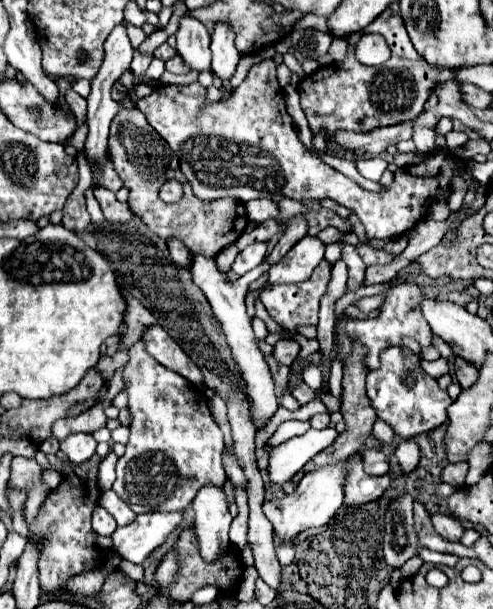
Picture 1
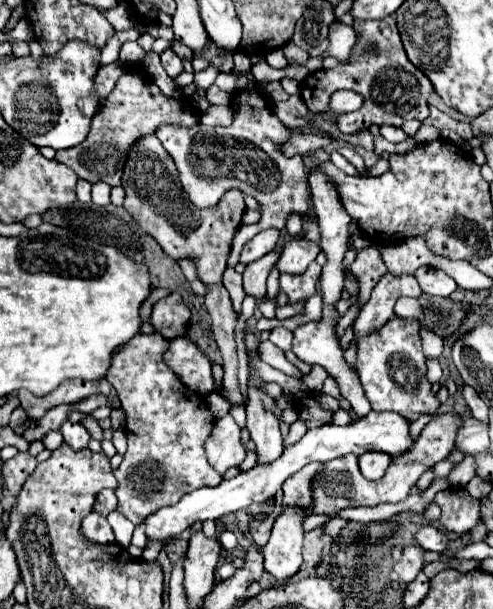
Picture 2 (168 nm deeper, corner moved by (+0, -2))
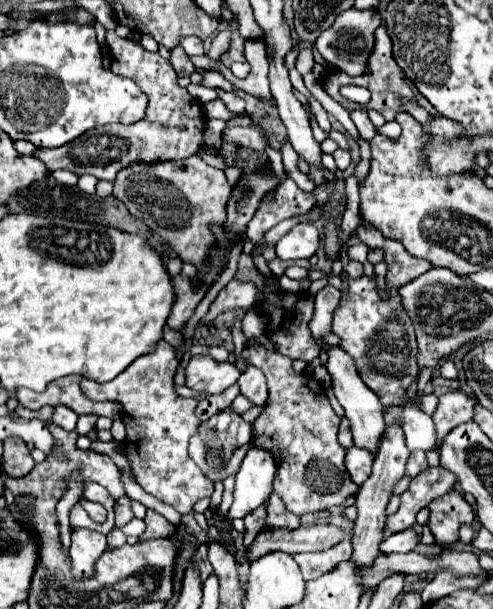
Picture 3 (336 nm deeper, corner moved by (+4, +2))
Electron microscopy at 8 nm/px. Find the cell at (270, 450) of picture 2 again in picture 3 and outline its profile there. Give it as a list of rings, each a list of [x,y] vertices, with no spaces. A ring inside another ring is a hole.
[[[251,446],[241,462],[237,472],[237,484],[233,492],[233,506],[228,511],[227,519],[243,518],[257,506],[261,506],[271,496],[271,484],[277,474],[275,460],[265,448]]]

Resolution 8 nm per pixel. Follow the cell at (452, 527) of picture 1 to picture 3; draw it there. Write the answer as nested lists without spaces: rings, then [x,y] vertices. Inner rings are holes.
[[[409,528],[409,530],[401,530],[393,536],[389,536],[387,540],[381,542],[381,552],[383,554],[391,554],[391,552],[411,552],[415,550],[415,546],[419,544],[419,534]]]

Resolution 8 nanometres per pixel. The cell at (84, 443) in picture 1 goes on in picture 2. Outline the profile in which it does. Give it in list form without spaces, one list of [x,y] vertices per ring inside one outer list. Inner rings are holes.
[[[65,420],[65,424],[61,424],[61,434],[63,434],[65,442],[71,444],[73,448],[87,448],[87,442],[91,440],[91,436],[83,424],[73,424],[69,420]]]

